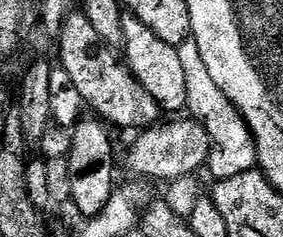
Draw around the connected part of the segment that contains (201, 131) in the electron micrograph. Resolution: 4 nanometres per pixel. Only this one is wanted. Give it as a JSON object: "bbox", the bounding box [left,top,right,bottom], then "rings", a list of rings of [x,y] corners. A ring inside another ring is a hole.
{"bbox":[127,117,211,180],"rings":[[[179,117],[176,123],[160,121],[153,127],[140,130],[134,136],[131,156],[127,163],[135,175],[143,179],[179,179],[186,180],[194,171],[208,166],[211,151],[210,134],[207,127],[192,117]],[[185,118],[185,119],[183,119]],[[139,135],[139,136],[138,136]],[[187,175],[187,176],[186,176]]]}

